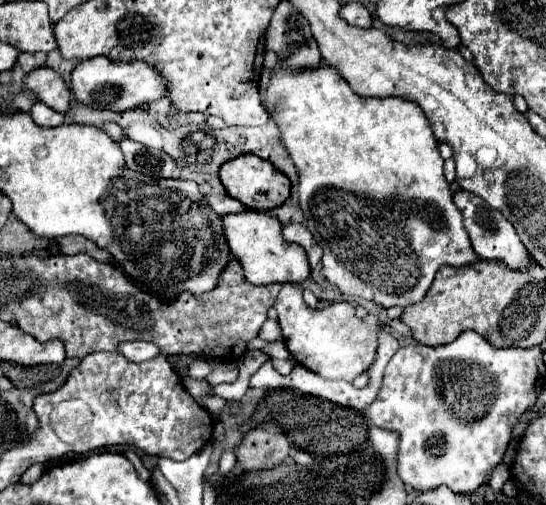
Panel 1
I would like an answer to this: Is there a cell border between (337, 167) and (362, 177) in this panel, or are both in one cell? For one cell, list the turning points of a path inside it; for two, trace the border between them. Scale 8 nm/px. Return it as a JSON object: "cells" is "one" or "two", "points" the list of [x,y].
{"cells":"one","points":[[353,168]]}

